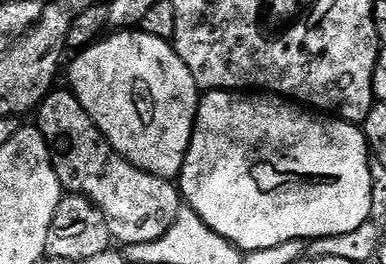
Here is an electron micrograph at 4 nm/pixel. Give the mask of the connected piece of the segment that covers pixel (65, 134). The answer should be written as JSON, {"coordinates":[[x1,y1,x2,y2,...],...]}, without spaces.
{"coordinates":[[71,90,49,91,35,115,35,126,46,141,61,188,98,205,117,244,145,244,158,241,167,233,182,208,180,188,173,180,151,175,126,162,100,132,90,113,82,109]]}

